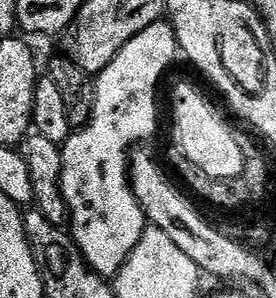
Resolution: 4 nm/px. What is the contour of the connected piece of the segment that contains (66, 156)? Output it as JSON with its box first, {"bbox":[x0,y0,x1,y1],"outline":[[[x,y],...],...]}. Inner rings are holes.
{"bbox":[61,18,179,278],"outline":[[[162,18],[156,20],[151,26],[147,26],[147,30],[143,30],[139,34],[135,34],[135,38],[131,38],[131,42],[127,42],[127,46],[123,46],[123,50],[119,50],[119,54],[115,58],[111,58],[111,62],[101,72],[96,73],[94,86],[95,102],[93,116],[90,117],[85,128],[76,129],[69,137],[69,139],[62,145],[61,150],[61,193],[65,198],[65,205],[67,207],[67,220],[71,227],[71,235],[73,241],[79,246],[81,253],[85,255],[85,260],[91,265],[94,270],[106,278],[116,277],[117,273],[121,271],[126,262],[129,261],[130,254],[135,250],[135,246],[139,246],[139,242],[143,238],[147,227],[145,218],[145,211],[139,202],[139,198],[133,193],[133,186],[129,182],[129,161],[131,153],[142,142],[149,142],[153,135],[157,132],[157,87],[161,84],[161,79],[165,76],[165,71],[173,64],[173,59],[179,56],[179,49],[177,46],[177,35],[173,29],[172,24],[168,19]]]}

